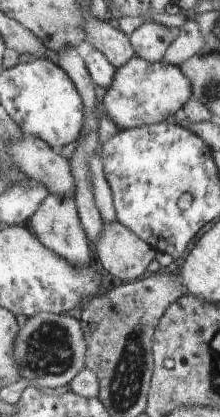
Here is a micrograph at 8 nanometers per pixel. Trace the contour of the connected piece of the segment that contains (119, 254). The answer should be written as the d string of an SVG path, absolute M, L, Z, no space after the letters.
M117 221L104 222L94 251L99 266L110 277L119 283L129 283L143 278L157 250Z

